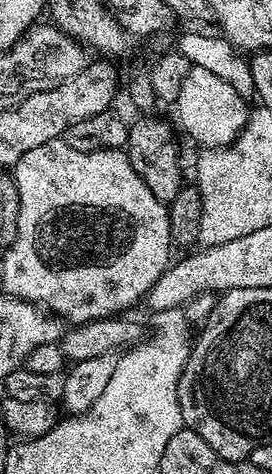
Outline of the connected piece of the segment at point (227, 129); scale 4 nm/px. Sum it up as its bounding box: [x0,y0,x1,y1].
[175,65,251,146]

